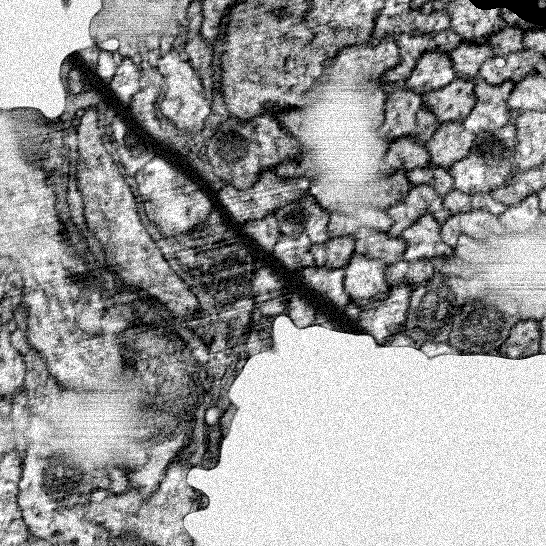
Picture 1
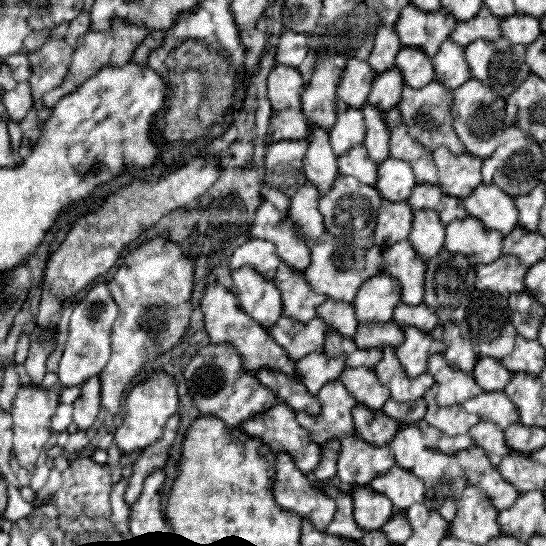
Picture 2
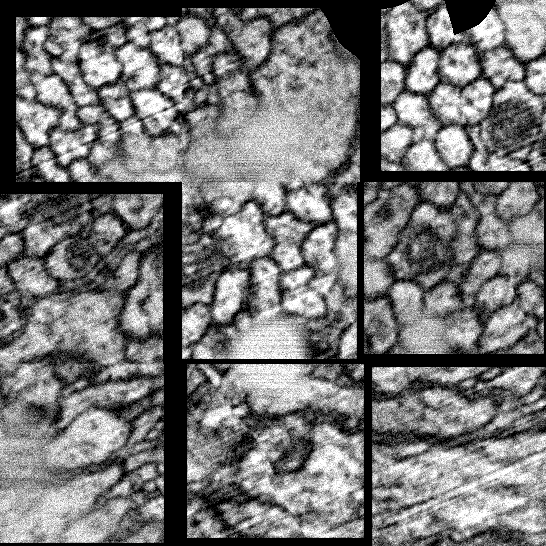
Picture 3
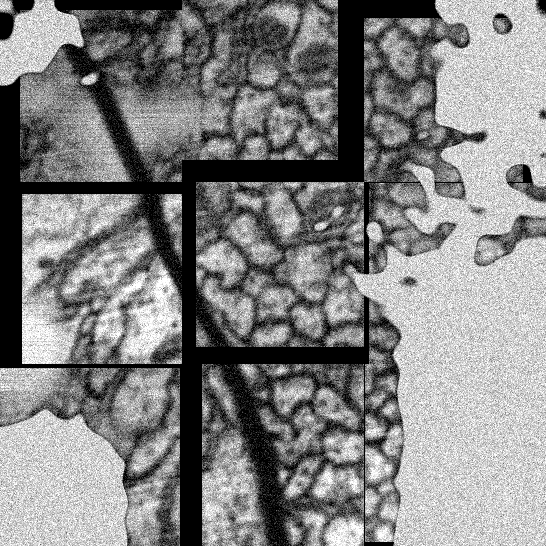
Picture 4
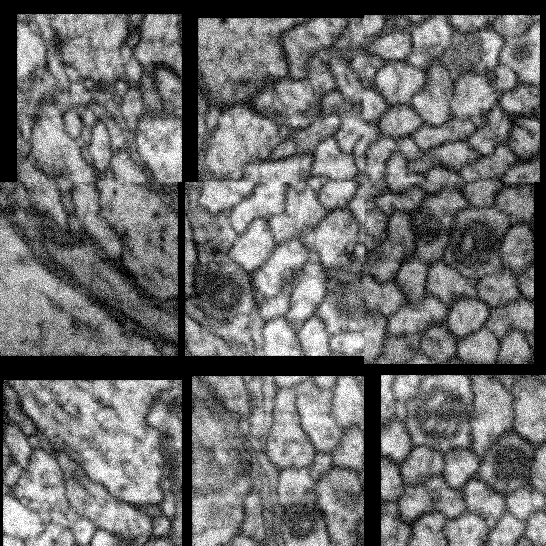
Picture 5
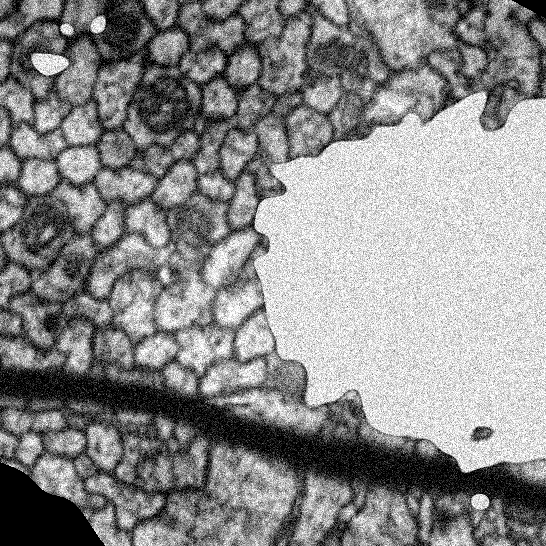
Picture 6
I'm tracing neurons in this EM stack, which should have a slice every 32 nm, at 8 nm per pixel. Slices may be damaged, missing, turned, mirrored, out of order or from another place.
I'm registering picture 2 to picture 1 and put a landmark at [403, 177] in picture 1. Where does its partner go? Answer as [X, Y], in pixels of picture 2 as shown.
[379, 402]

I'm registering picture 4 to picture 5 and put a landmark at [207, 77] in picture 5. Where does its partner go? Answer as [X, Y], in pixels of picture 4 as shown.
[215, 460]

